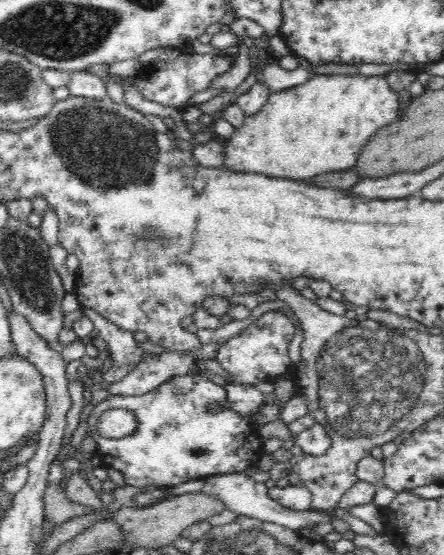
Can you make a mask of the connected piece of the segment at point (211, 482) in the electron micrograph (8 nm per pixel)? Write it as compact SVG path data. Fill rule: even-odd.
M241 472L207 477L201 492L222 499L226 508L236 512L237 515L246 515L263 522L272 522L296 532L312 525L331 523L330 518L334 515L334 513L317 511L316 509L297 511L286 508L268 496L268 487L265 483L256 482L252 477L241 474Z

